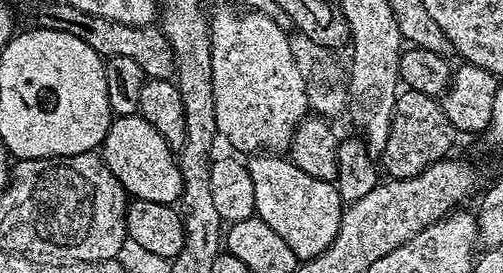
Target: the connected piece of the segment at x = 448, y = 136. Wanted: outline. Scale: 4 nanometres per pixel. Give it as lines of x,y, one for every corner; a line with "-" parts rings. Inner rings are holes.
401,90
396,96
390,138
386,140
386,149
382,156
383,174
388,179
414,177
445,158
451,152
448,150
455,139
458,139
458,133
450,125
450,117
446,117
439,98
417,91

